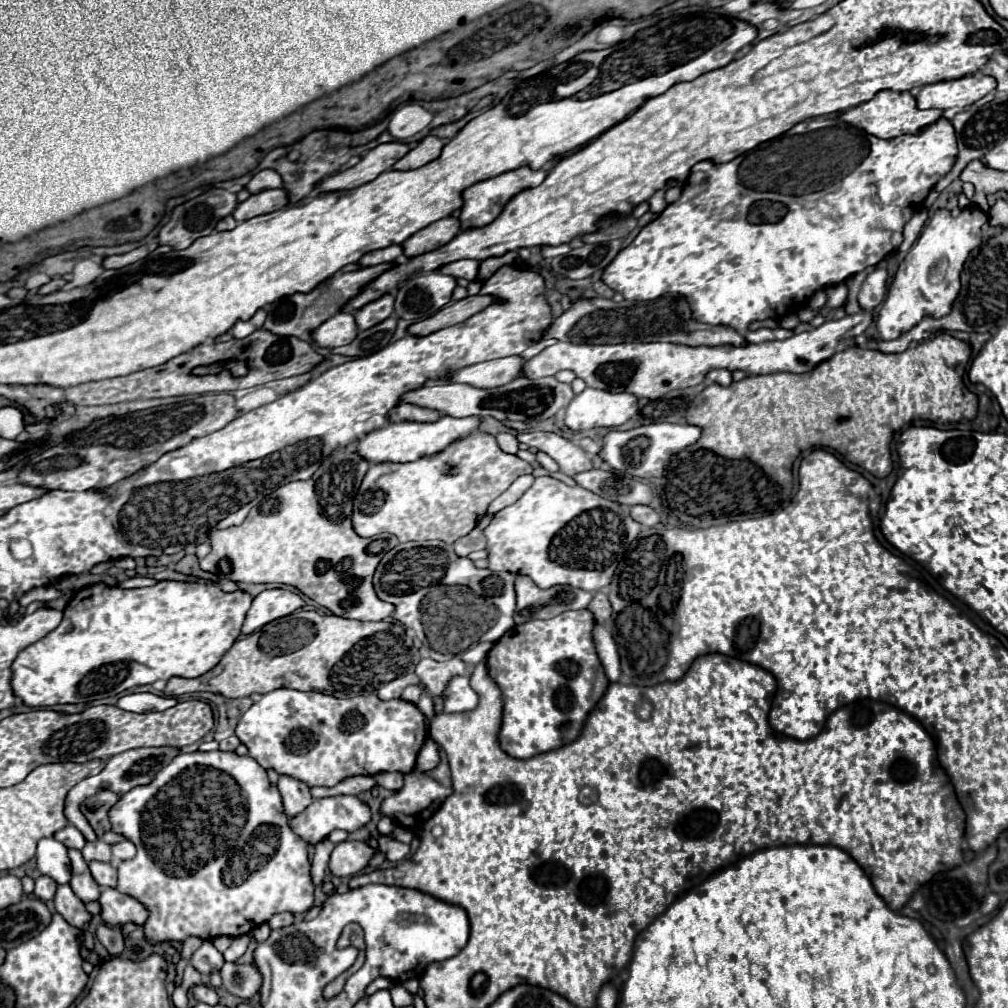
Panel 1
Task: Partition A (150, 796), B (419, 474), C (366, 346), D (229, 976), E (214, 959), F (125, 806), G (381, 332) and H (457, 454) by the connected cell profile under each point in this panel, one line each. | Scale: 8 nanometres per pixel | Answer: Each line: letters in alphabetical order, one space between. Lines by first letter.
A F
B H
C G
D
E

